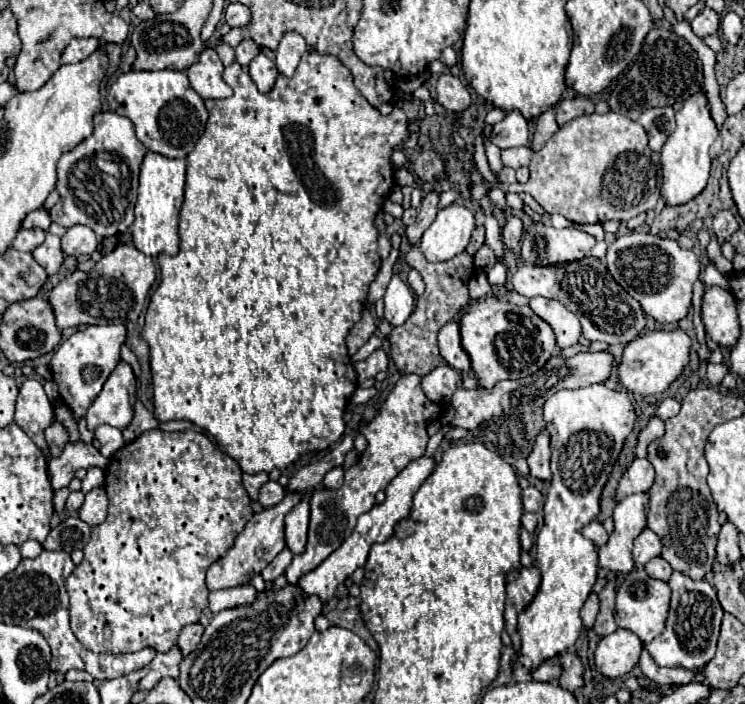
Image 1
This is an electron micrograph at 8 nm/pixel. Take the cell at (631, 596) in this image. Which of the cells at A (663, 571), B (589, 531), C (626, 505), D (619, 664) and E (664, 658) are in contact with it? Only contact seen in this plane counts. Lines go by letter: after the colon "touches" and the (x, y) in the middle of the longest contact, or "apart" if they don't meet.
A: touches (653, 577)
B: apart
C: touches (629, 572)
D: touches (633, 633)
E: touches (667, 614)

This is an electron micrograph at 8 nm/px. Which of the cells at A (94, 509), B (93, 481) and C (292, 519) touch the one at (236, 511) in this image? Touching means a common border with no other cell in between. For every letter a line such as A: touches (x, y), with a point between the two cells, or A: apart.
A: touches (107, 508)
B: touches (104, 477)
C: apart

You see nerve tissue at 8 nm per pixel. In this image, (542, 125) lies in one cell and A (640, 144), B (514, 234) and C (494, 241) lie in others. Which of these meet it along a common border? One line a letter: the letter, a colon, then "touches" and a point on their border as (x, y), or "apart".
A: touches (547, 140)
B: apart
C: apart

